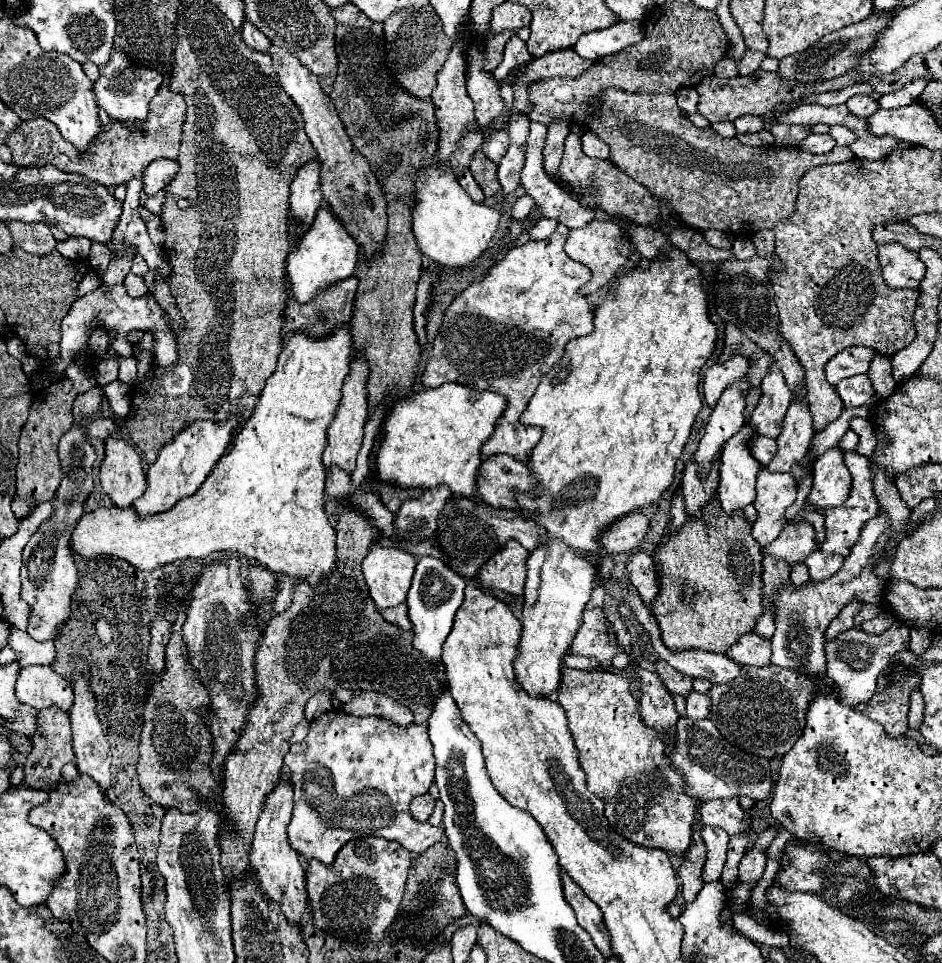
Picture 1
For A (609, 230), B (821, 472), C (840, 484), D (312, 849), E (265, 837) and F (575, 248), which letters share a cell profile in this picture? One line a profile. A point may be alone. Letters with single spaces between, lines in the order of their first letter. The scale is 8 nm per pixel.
A F
B C
D
E

